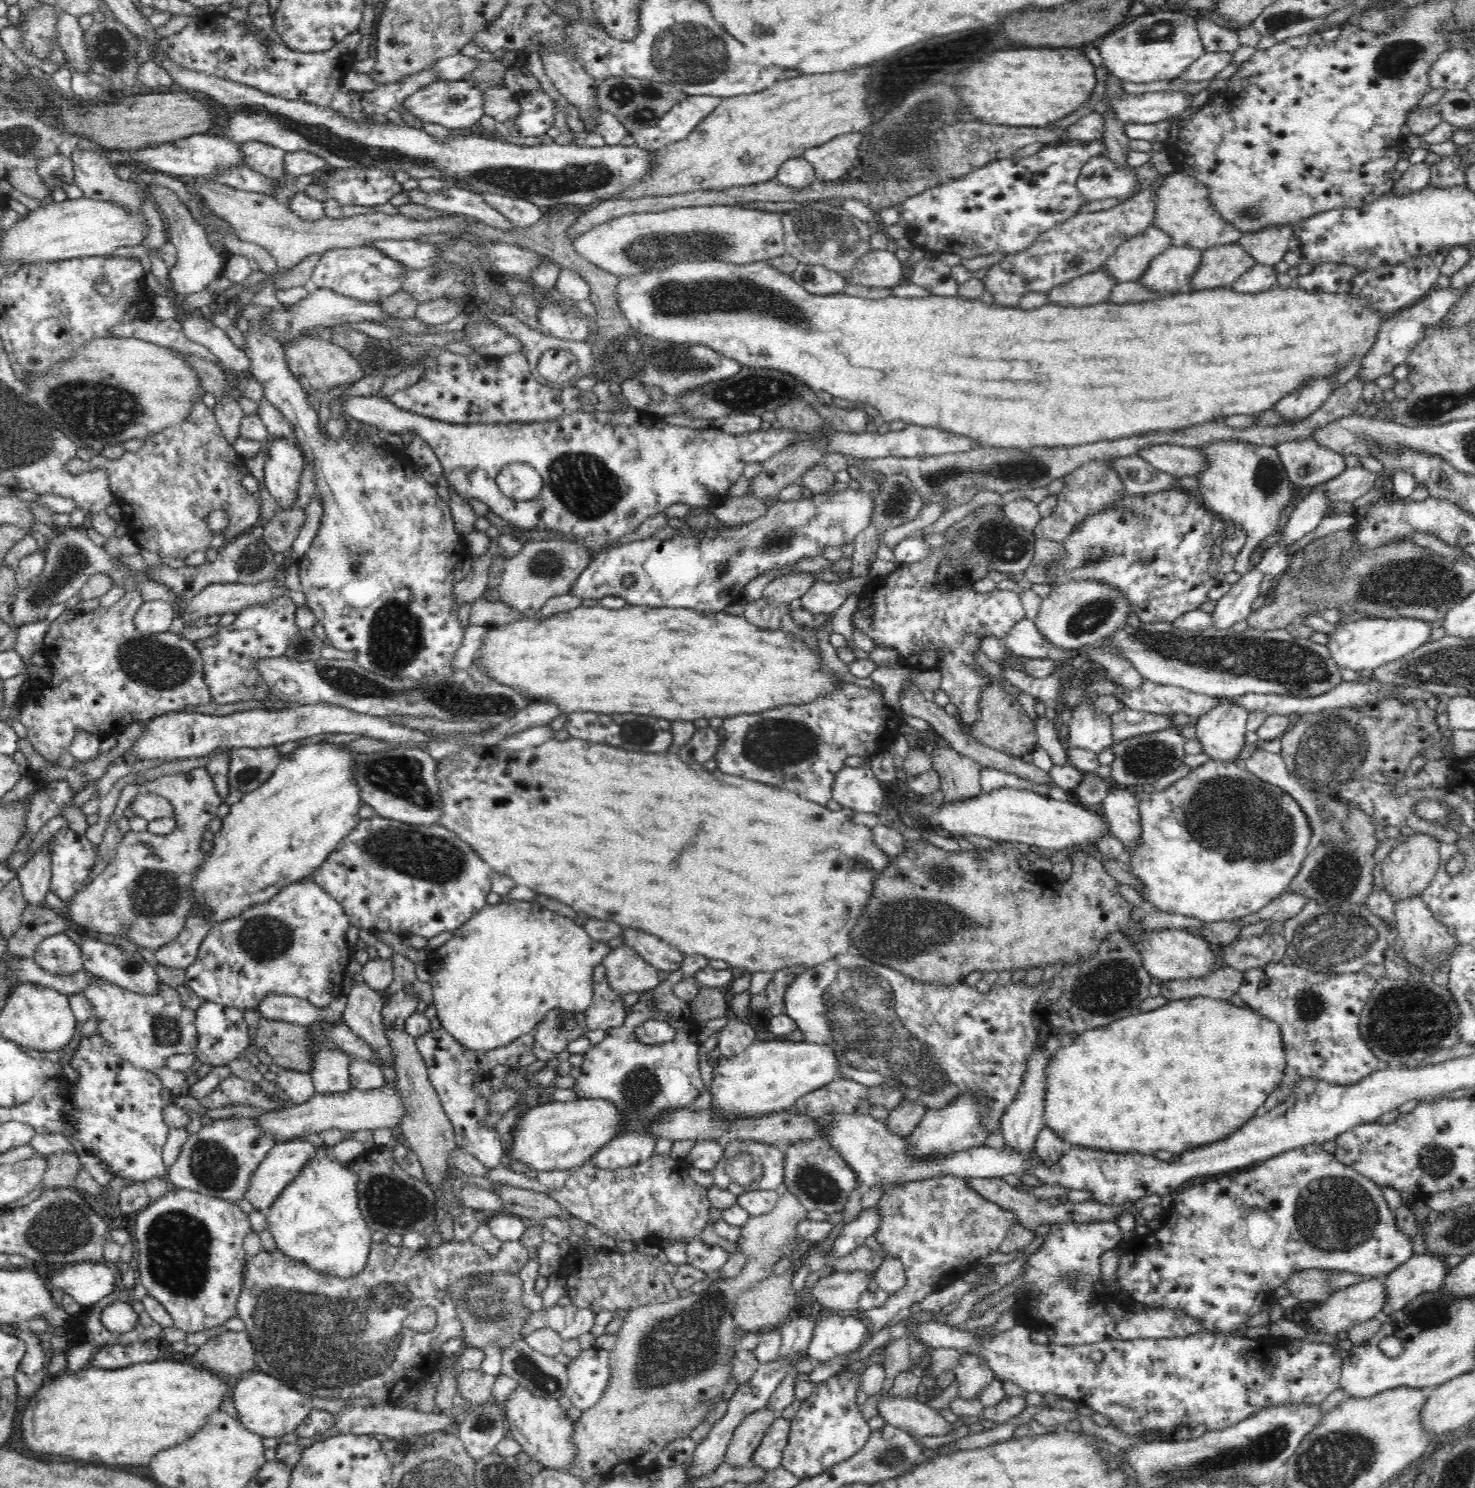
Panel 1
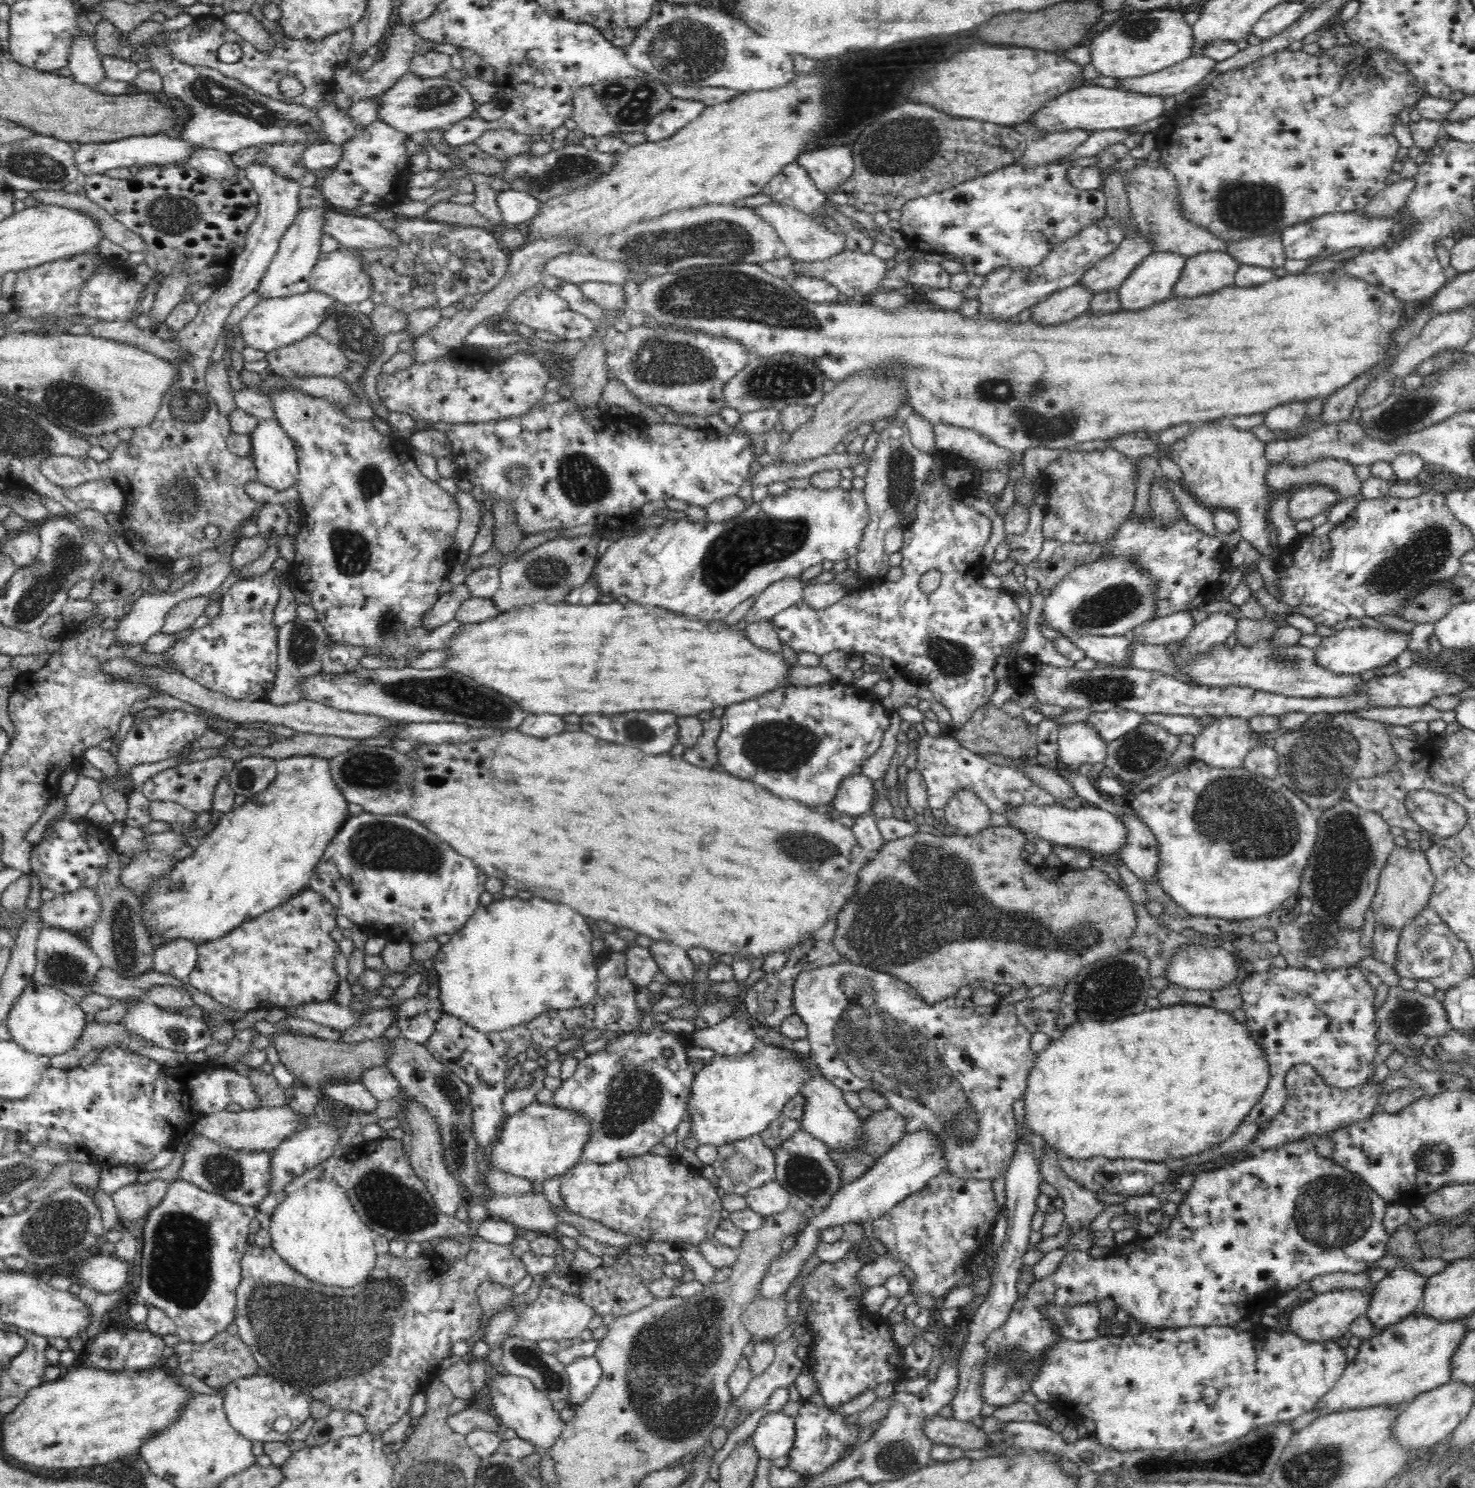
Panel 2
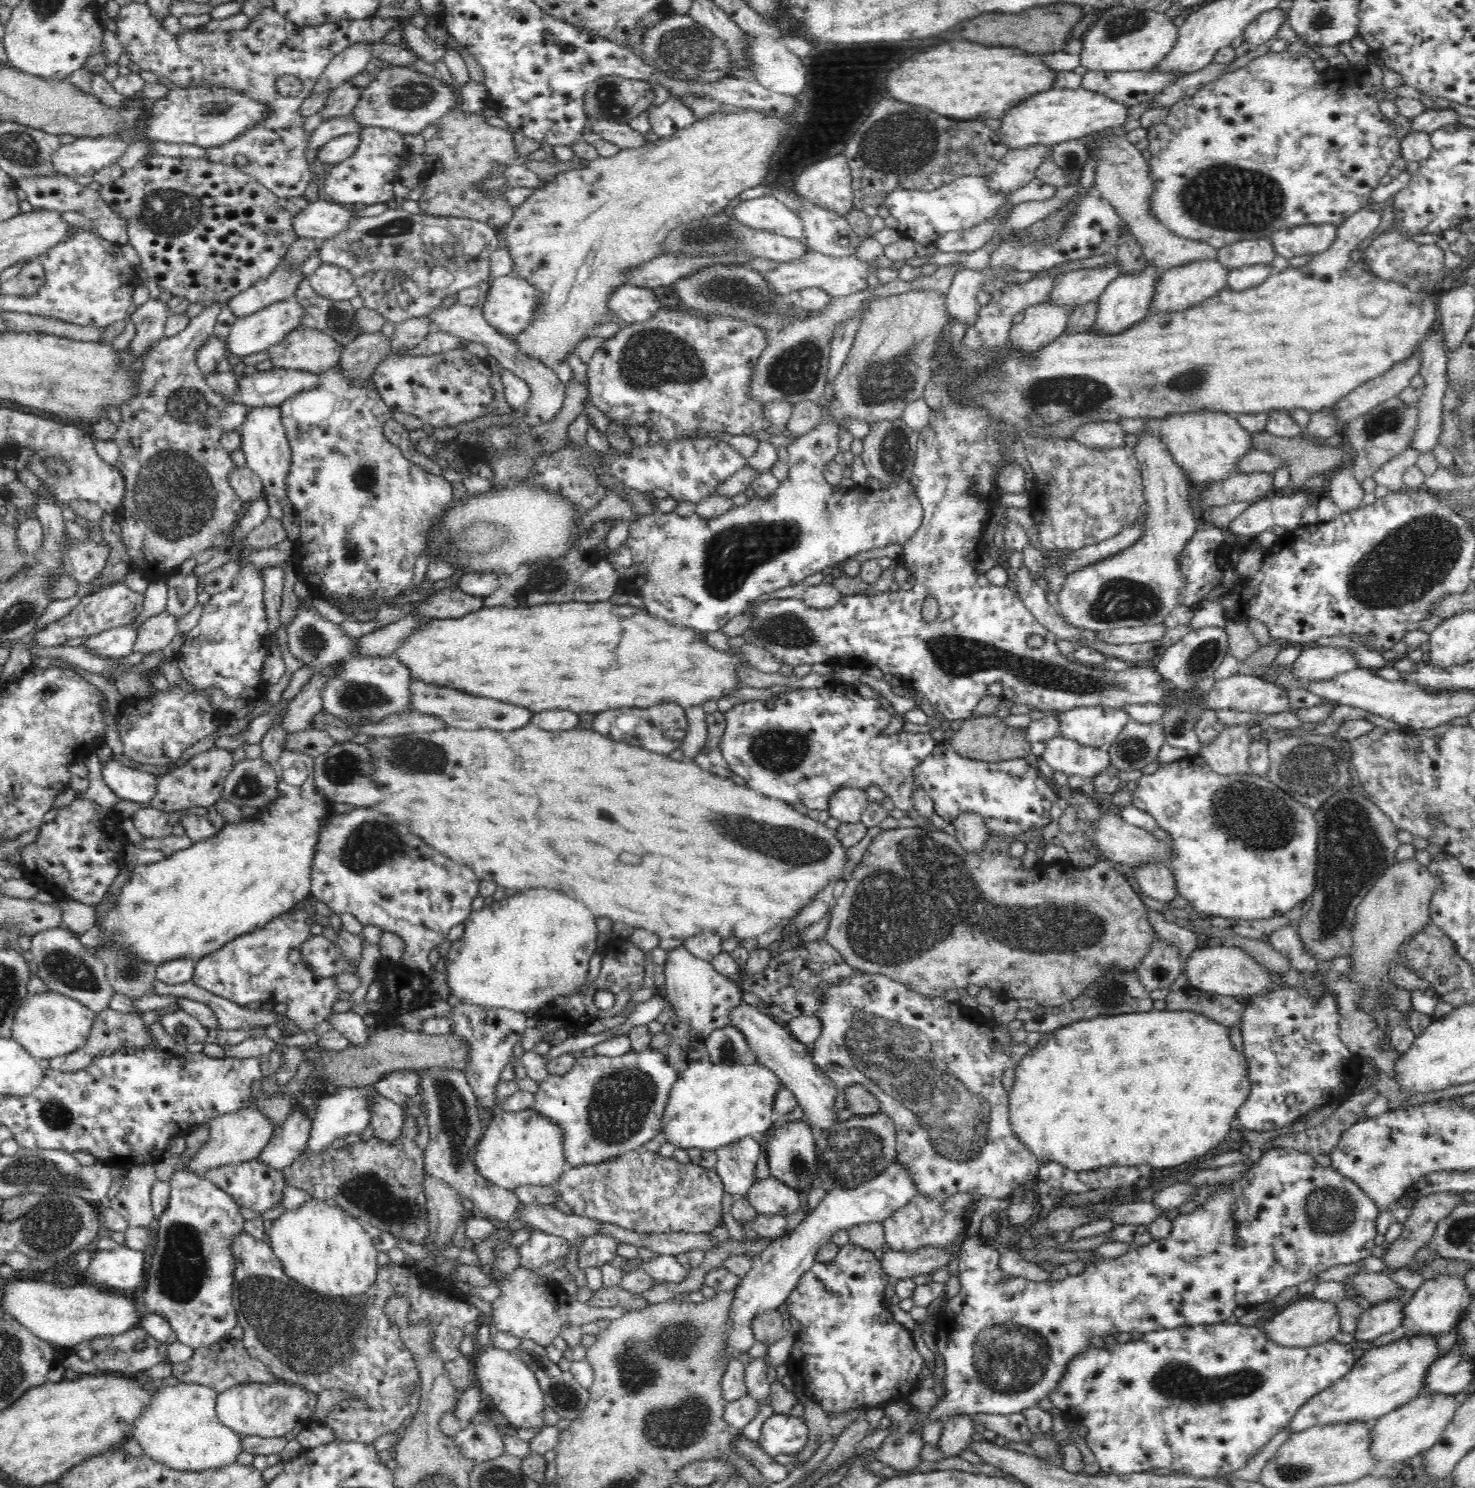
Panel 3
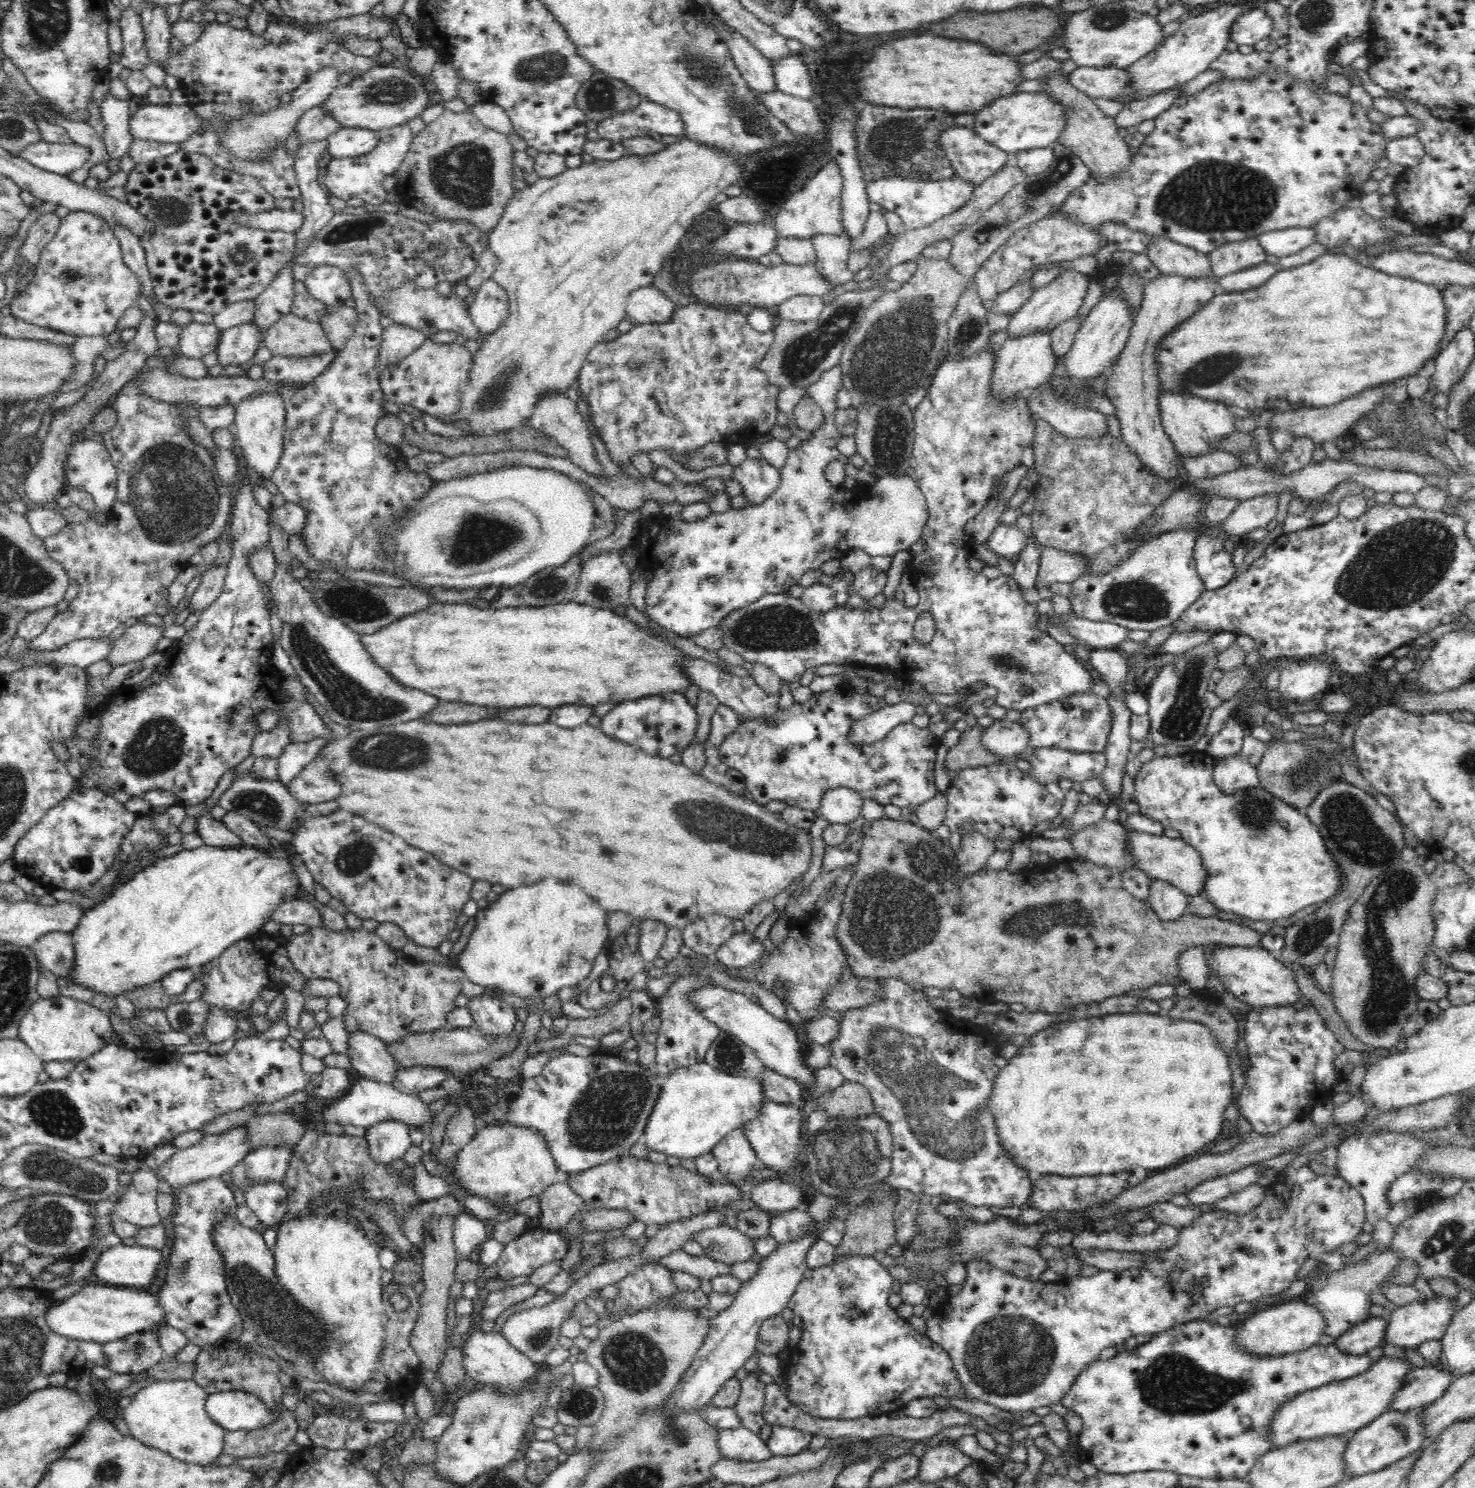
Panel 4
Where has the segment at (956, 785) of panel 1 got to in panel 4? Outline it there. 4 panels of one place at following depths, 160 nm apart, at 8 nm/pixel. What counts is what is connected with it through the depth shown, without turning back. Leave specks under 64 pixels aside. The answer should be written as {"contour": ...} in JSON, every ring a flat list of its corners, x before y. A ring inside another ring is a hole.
{"contour":[[968,830,961,835,960,846,956,848,959,869,965,874,978,872,987,866,986,862,995,850,993,841,984,834,977,830]]}

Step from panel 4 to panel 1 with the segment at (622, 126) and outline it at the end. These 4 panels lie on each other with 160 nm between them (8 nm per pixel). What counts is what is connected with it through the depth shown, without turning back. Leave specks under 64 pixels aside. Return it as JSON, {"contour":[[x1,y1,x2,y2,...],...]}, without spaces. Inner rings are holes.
{"contour":[[689,96,657,120,656,126,638,128,630,134,640,148,657,151,688,137,724,99,716,96]]}

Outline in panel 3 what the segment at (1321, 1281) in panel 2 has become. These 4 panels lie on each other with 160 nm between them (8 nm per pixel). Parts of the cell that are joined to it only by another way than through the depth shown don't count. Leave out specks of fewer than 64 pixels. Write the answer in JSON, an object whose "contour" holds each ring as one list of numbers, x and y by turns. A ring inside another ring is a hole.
{"contour":[[1363,1270,1348,1280,1344,1280,1343,1283,1348,1282,1351,1283,1351,1290,1371,1304,1388,1300,1388,1298,1401,1298,1404,1302,1408,1302,1413,1293,1409,1290,1402,1291,1402,1287,1391,1280,1386,1272,1376,1273]]}

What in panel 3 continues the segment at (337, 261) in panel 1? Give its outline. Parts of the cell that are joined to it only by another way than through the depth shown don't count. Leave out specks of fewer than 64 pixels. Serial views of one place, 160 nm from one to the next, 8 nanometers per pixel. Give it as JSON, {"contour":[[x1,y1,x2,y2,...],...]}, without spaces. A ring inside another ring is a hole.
{"contour":[[322,263,306,276,318,295,335,301,350,301,359,296,355,278,347,268]]}

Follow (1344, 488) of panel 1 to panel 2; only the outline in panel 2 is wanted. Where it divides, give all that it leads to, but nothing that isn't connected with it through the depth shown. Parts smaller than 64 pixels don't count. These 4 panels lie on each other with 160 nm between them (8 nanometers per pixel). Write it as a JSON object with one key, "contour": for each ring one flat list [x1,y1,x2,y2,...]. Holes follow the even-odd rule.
{"contour":[[1325,485,1301,486,1289,502,1290,517,1294,522,1301,519,1311,520,1342,501,1344,501,1344,497,1340,497,1340,494,1332,487]]}

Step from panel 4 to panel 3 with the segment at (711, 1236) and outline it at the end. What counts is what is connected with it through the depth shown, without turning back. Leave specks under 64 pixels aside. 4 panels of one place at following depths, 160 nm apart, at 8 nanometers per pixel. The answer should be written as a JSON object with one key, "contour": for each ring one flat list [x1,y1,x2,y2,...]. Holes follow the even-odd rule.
{"contour":[[601,1223,596,1235,614,1237,618,1244,643,1246,658,1255,675,1255,691,1250,710,1250,714,1243,709,1233,642,1233,619,1227,617,1224]]}

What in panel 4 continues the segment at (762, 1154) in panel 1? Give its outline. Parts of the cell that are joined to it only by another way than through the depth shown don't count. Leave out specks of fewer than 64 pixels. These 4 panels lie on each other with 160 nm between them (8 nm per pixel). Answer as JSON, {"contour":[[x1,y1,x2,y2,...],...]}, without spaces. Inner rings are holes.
{"contour":[[743,1129,730,1132,711,1151,719,1164,719,1175,732,1185,739,1186,759,1164]]}

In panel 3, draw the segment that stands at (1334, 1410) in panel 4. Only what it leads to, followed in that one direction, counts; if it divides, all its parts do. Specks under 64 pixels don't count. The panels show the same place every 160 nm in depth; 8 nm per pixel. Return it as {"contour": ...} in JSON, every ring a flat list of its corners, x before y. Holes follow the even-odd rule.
{"contour":[[1429,1332,1426,1334,1404,1334,1397,1340,1381,1346,1372,1346,1372,1348,1365,1350,1362,1356,1356,1360,1356,1364,1337,1383,1329,1386,1314,1398,1310,1398,1308,1403,1298,1410,1298,1414,1290,1422,1290,1429,1293,1433,1303,1432,1317,1425,1348,1423,1351,1420,1364,1420,1364,1423,1374,1426,1382,1416,1410,1403,1410,1400,1414,1400,1423,1392,1430,1367,1438,1357,1442,1356,1437,1337]]}

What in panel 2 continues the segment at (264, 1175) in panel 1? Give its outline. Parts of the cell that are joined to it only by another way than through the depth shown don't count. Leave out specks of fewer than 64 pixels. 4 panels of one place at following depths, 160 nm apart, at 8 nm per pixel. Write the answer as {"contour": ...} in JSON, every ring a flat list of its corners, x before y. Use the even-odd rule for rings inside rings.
{"contour":[[318,1122,315,1126,302,1128,297,1133,292,1133,285,1141,282,1141,270,1156,270,1183,268,1193,280,1198,284,1194,284,1189,294,1178,310,1170,317,1164,323,1163,332,1156,336,1140,340,1136,340,1131,336,1127,328,1127]]}

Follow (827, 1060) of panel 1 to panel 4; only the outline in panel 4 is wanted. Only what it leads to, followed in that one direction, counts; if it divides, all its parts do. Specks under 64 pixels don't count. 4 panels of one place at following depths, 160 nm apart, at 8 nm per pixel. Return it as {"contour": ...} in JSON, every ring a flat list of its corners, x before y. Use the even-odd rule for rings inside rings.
{"contour":[[704,1061,677,1068,663,1079,660,1085,661,1091,657,1103,648,1119,642,1138,650,1151,655,1150,678,1158,696,1158,710,1152,730,1132,742,1129,748,1121,757,1119,764,1102,762,1079,726,1074]]}

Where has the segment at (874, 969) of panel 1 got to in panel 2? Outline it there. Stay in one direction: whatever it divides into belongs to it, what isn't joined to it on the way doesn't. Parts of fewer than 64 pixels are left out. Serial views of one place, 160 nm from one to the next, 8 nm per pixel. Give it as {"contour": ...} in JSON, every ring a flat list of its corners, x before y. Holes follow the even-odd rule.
{"contour":[[845,958,838,963,826,966,820,966,811,971,802,972,793,989,792,1004,794,1013,806,1024,808,1039,811,1047,810,1058,816,1061,820,1074,834,1086,841,1088,843,1092,859,1092,862,1089,875,1089,883,1093,886,1100,889,1100,889,1108,897,1110,906,1117,907,1132,916,1132,924,1128,932,1128,933,1132,941,1140,945,1140,943,1150,947,1158,947,1171,961,1176,962,1178,990,1178,998,1176,1002,1170,1007,1170,1018,1140,1016,1133,1016,1116,1014,1115,1014,1102,1023,1100,1028,1086,1030,1069,1033,1069,1038,1060,1038,1054,1032,1051,1030,1047,1030,1038,1033,1033,1030,1032,1018,1018,1015,1008,1018,1002,1010,1004,1005,1001,1004,996,1000,996,998,1001,991,1005,978,1005,972,999,964,999,959,994,938,1002,926,1002,922,995,910,985,903,982,898,977,886,972,880,972,868,968,867,966,856,965]]}

